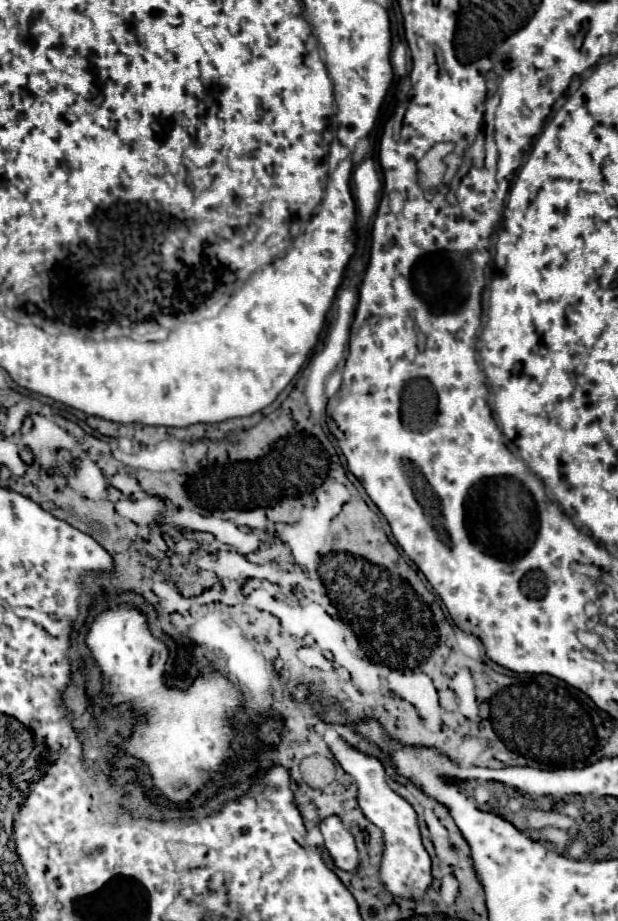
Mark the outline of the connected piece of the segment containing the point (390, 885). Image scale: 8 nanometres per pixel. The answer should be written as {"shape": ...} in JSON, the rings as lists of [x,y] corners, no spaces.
{"shape":[[[328,730],[326,740],[338,766],[356,780],[360,790],[358,800],[364,816],[384,832],[384,854],[380,864],[382,882],[394,896],[420,900],[432,882],[432,874],[430,874],[430,856],[424,850],[418,832],[417,814],[406,800],[394,794],[394,790],[390,790],[390,786],[384,780],[384,766],[378,758],[356,750],[332,730]]]}

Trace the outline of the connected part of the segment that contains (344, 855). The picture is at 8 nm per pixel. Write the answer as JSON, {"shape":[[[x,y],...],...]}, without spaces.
{"shape":[[[328,816],[320,822],[320,832],[324,836],[324,848],[332,856],[334,864],[340,870],[356,870],[359,865],[359,853],[355,847],[355,839],[343,827],[340,816]]]}

